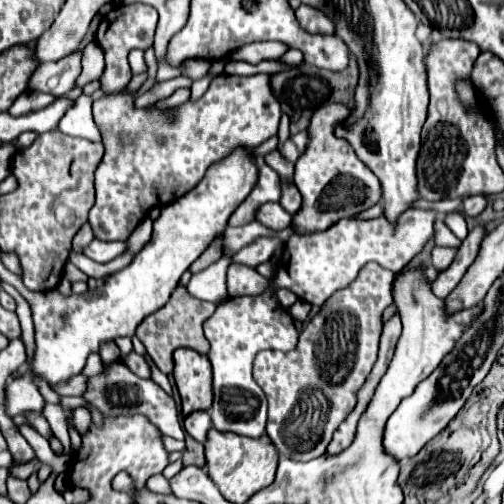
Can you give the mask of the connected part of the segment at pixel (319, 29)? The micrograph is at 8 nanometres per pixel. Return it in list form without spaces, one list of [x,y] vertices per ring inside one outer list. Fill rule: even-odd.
[[[299,5],[299,9],[295,11],[299,25],[309,31],[309,33],[327,33],[333,35],[335,33],[335,21],[331,21],[329,15],[325,15],[321,9],[311,7],[311,5]]]

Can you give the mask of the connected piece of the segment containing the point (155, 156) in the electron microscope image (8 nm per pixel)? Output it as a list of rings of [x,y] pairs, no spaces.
[[[223,73],[211,81],[207,93],[201,99],[179,105],[175,123],[169,123],[163,111],[157,111],[155,107],[151,107],[151,113],[147,113],[147,109],[135,109],[133,95],[109,95],[95,101],[93,117],[103,133],[105,157],[95,171],[97,201],[89,211],[89,221],[95,229],[97,239],[127,239],[143,221],[143,217],[147,217],[147,211],[151,207],[167,205],[183,193],[191,191],[215,161],[225,159],[237,147],[253,149],[263,141],[275,137],[279,129],[281,109],[279,101],[275,101],[271,93],[271,87],[267,85],[267,75],[233,77]]]

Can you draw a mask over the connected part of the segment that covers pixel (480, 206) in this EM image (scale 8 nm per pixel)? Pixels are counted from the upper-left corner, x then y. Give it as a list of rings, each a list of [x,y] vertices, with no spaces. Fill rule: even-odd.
[[[475,195],[475,197],[469,197],[469,199],[463,201],[463,211],[467,215],[475,217],[475,215],[479,215],[485,209],[485,205],[487,205],[487,199],[483,195]]]

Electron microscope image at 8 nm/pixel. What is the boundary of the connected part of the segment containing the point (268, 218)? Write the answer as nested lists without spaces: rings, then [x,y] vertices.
[[[279,203],[263,205],[263,209],[259,211],[259,217],[257,217],[257,221],[263,221],[263,225],[271,225],[271,229],[288,227],[292,219],[293,217]]]

